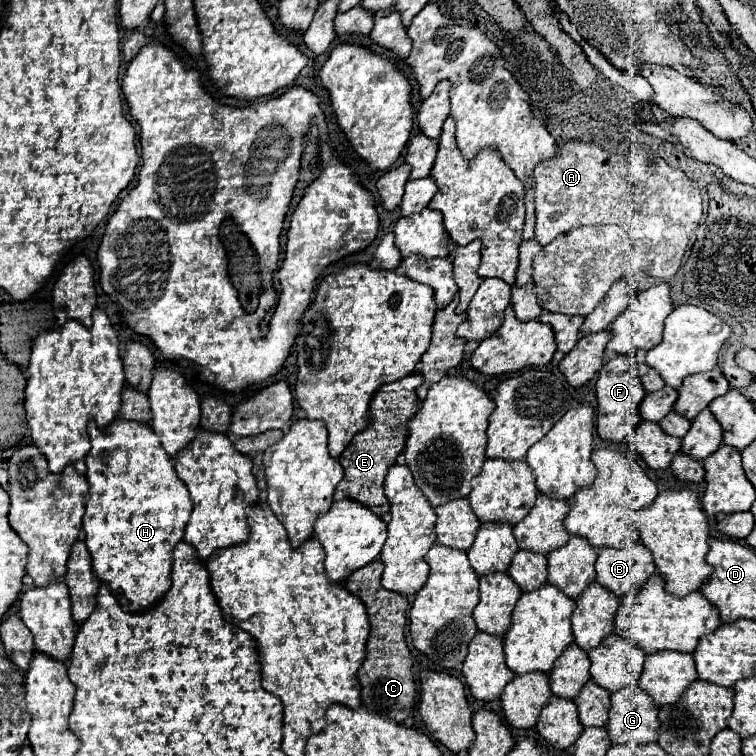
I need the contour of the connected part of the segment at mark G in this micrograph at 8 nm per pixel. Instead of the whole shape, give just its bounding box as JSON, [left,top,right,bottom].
[608,686,658,744]

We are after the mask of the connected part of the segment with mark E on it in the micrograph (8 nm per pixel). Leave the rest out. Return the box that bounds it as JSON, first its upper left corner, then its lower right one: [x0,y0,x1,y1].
[334,372,422,516]

